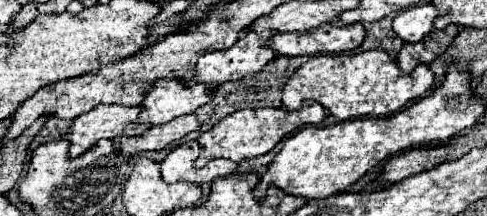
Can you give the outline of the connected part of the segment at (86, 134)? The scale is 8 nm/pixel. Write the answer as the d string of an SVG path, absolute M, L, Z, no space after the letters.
M104 104L88 114L82 114L74 118L74 124L70 126L70 132L66 134L66 140L72 142L72 156L80 156L90 146L94 146L102 138L116 138L116 136L138 136L150 130L148 124L138 122L138 114L142 112L140 106L128 108L128 106L116 106L116 104Z

